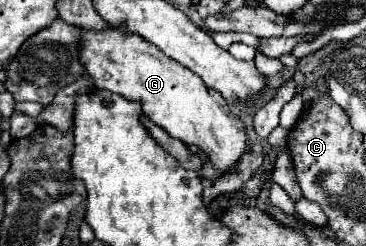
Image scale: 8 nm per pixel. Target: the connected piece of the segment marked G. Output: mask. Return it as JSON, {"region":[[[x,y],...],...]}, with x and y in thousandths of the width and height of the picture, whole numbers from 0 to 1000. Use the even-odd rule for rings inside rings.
{"region":[[[314,110],[292,126],[227,126],[221,256],[254,313],[265,362],[292,362],[352,411],[380,411],[396,476],[445,516],[473,565],[544,598],[593,695],[642,695],[658,638],[675,622],[669,508],[631,459],[620,411],[593,370],[560,354],[527,289],[462,240],[445,207],[396,175],[396,159],[342,142]]]}

